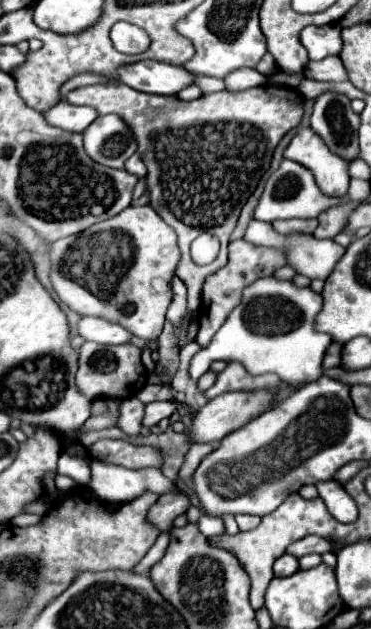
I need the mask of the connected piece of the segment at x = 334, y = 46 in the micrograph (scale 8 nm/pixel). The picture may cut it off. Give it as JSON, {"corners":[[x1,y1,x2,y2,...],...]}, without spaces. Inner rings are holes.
{"corners":[[337,25,323,27,305,27,303,43,309,51,311,61,325,59,327,55,339,55,341,51,341,29]]}

